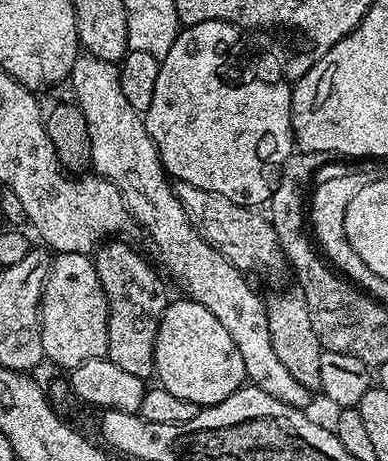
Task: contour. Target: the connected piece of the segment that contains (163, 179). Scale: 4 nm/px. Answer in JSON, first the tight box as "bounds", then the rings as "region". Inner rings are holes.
{"bounds":[70,55,314,410],"region":[[[87,55],[77,56],[70,74],[71,81],[72,93],[76,96],[75,104],[82,111],[82,115],[86,115],[86,131],[90,131],[91,168],[95,176],[105,177],[107,181],[114,183],[114,187],[118,187],[118,191],[124,196],[124,205],[129,211],[131,220],[135,224],[137,221],[144,228],[145,235],[152,240],[152,245],[156,248],[161,263],[164,264],[163,272],[169,278],[172,276],[188,292],[185,294],[191,300],[202,303],[202,307],[206,307],[206,311],[213,313],[218,323],[226,327],[230,339],[234,339],[238,347],[238,355],[242,355],[244,375],[251,384],[290,407],[307,410],[308,404],[314,397],[313,390],[298,383],[298,379],[290,375],[289,368],[278,359],[274,351],[274,343],[270,343],[270,323],[265,298],[259,297],[252,290],[252,285],[248,282],[249,278],[241,273],[238,267],[234,267],[234,263],[226,260],[218,250],[210,247],[210,243],[206,243],[206,239],[202,239],[202,235],[198,235],[198,231],[190,223],[182,203],[176,197],[175,188],[170,184],[168,174],[164,172],[164,165],[160,161],[158,151],[144,126],[143,116],[138,111],[134,111],[134,107],[130,107],[126,94],[122,92],[117,62]]]}

